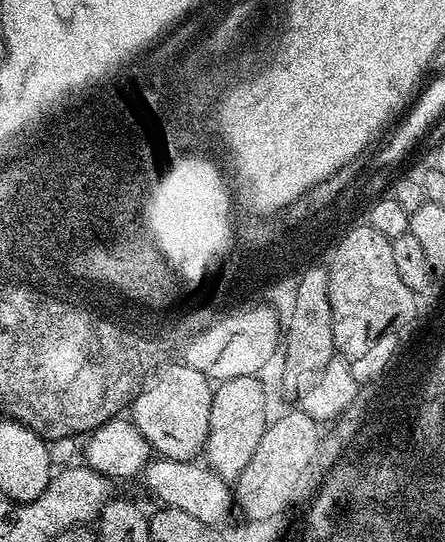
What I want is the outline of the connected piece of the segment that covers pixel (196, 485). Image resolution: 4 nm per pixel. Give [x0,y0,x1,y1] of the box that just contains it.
[142,457,234,525]

